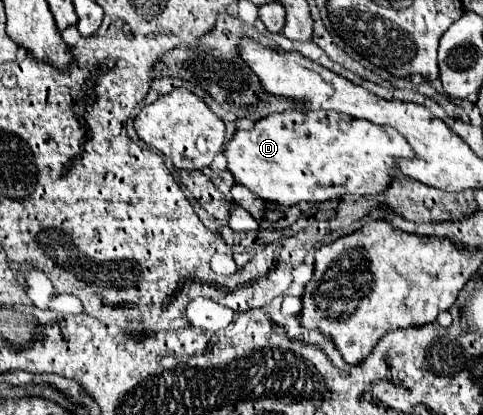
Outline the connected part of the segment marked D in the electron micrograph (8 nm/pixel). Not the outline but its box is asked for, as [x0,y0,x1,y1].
[223,109,415,205]

